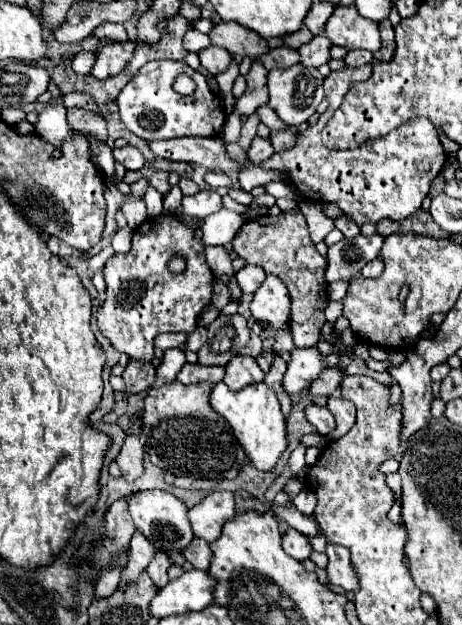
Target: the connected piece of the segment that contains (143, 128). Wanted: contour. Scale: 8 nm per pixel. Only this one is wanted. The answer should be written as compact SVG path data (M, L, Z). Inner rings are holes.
M152 60L144 64L138 74L122 88L116 102L126 128L146 142L180 136L218 136L226 122L222 98L208 88L206 76L202 72L192 70L182 60ZM178 74L188 74L194 80L196 90L192 94L182 96L174 92L174 80Z

